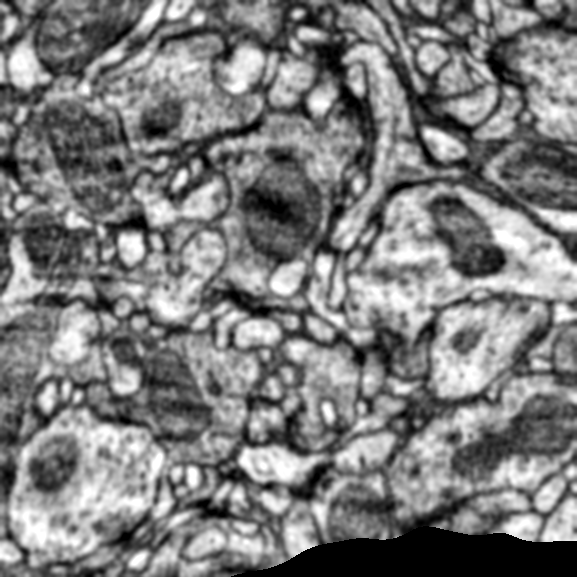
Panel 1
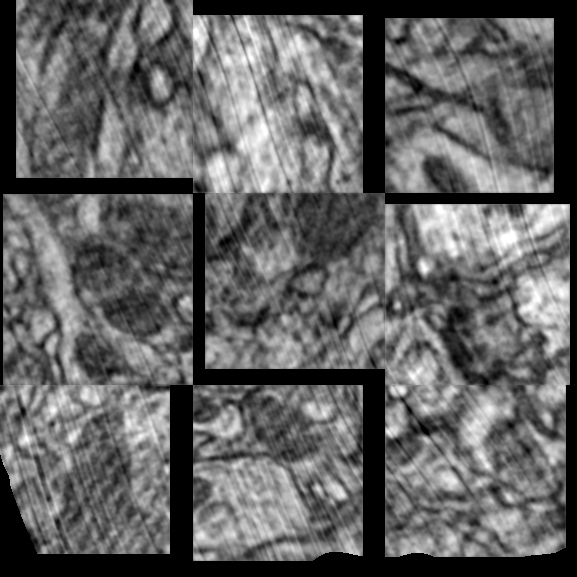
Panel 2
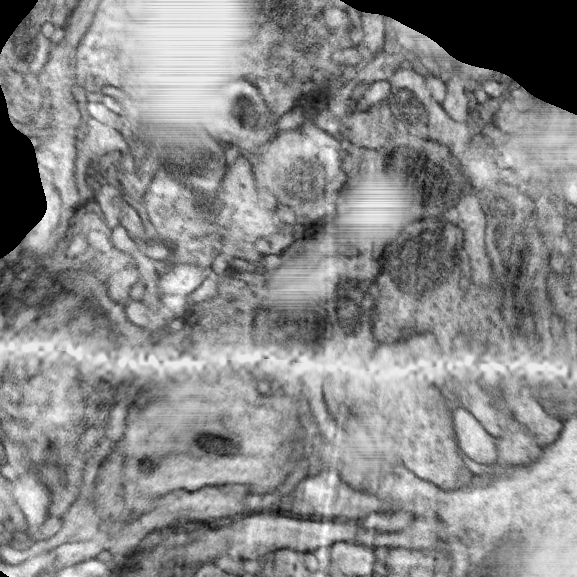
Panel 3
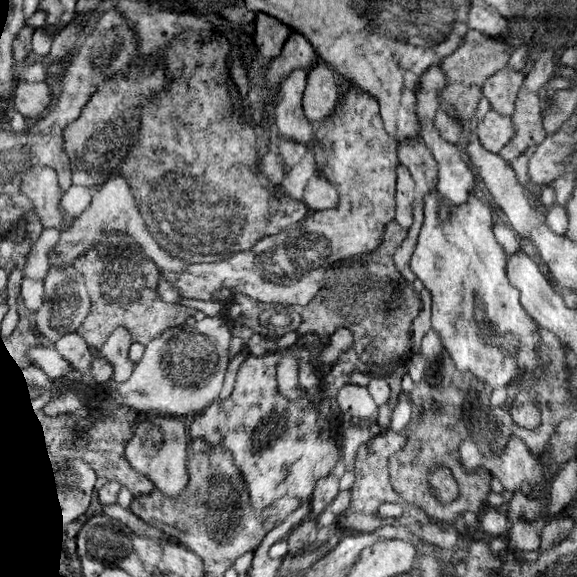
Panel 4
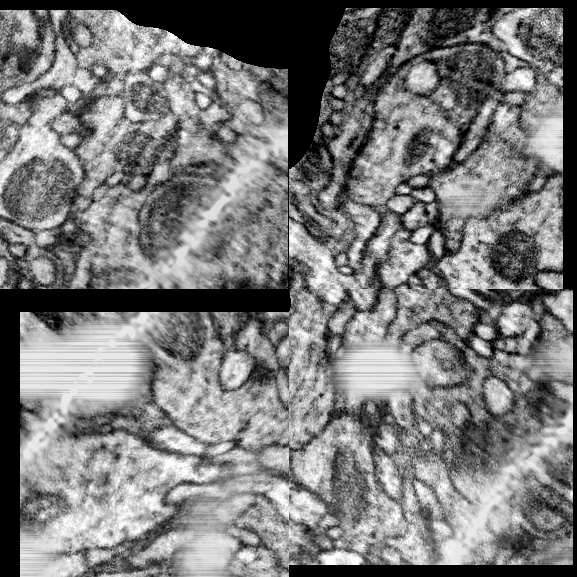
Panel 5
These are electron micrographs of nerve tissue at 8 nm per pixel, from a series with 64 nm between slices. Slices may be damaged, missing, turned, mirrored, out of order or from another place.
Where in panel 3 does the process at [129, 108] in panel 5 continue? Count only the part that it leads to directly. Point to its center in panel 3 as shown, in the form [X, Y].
[408, 99]

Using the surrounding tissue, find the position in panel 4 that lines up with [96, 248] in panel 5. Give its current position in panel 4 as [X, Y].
[239, 289]

